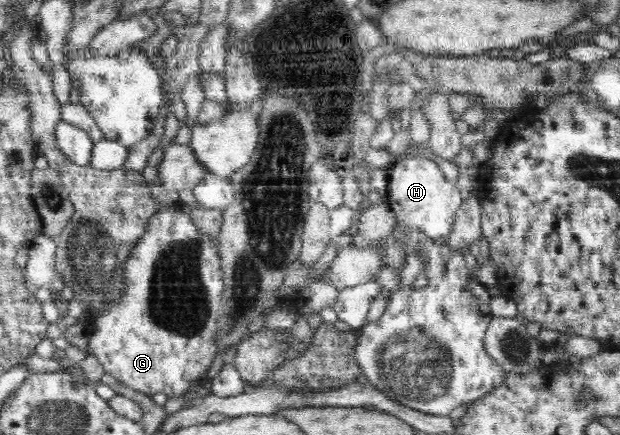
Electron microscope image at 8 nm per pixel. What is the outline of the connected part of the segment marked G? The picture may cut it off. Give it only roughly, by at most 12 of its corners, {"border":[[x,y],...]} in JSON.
{"border":[[157,212],[86,351],[144,395],[214,362],[216,238]]}

